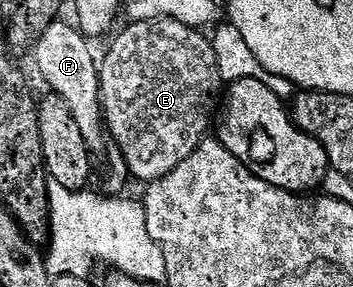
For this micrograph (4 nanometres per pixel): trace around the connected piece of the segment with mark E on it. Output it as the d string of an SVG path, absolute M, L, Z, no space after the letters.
M175 19L162 21L135 21L126 24L126 29L113 41L105 61L100 62L101 112L107 133L113 136L116 152L123 155L130 174L144 183L158 181L175 169L183 159L196 151L206 140L223 82L219 75L219 54L200 32L200 28L184 25Z

